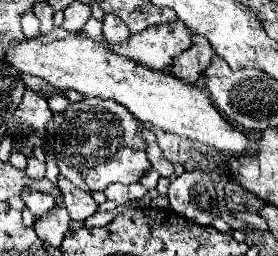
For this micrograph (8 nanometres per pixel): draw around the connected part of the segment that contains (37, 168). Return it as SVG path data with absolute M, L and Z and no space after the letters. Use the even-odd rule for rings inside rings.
M29 157L29 165L27 165L25 173L27 173L31 179L43 179L43 177L45 177L45 163L37 161L35 157Z

